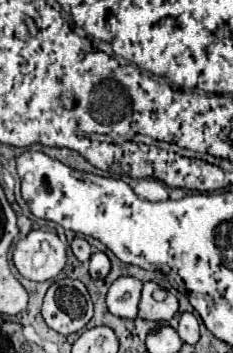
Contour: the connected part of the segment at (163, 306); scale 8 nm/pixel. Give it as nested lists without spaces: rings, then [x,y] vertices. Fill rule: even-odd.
[[[145,283],[143,295],[139,301],[139,317],[147,321],[169,321],[177,313],[177,297],[169,293],[165,301],[155,301],[151,293],[157,289],[157,283]]]

